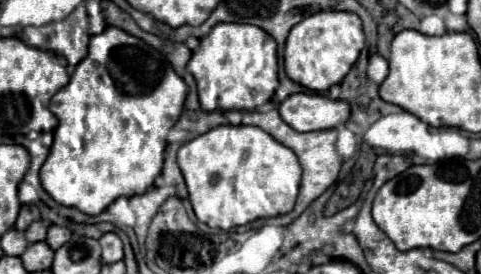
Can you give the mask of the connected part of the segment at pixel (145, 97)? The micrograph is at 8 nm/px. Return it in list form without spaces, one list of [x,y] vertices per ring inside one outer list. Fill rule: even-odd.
[[[105,28],[103,34],[91,36],[87,58],[77,64],[68,85],[53,96],[49,106],[49,110],[57,116],[59,126],[55,128],[51,152],[41,166],[43,188],[57,204],[73,206],[89,216],[103,212],[113,200],[121,196],[143,194],[161,174],[167,132],[177,122],[185,96],[187,84],[173,72],[159,52],[147,46],[143,40],[119,28]],[[109,72],[117,72],[119,82],[135,82],[139,90],[125,92],[129,88],[117,86]]]

